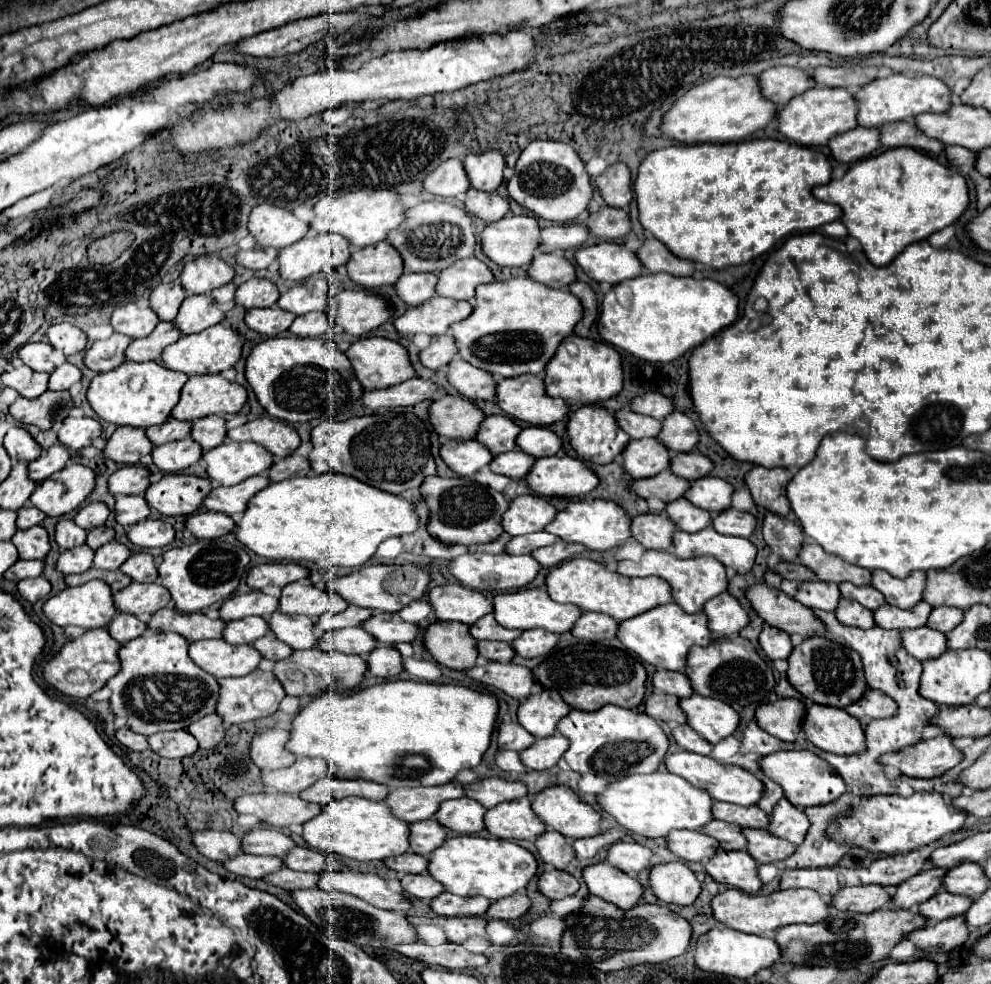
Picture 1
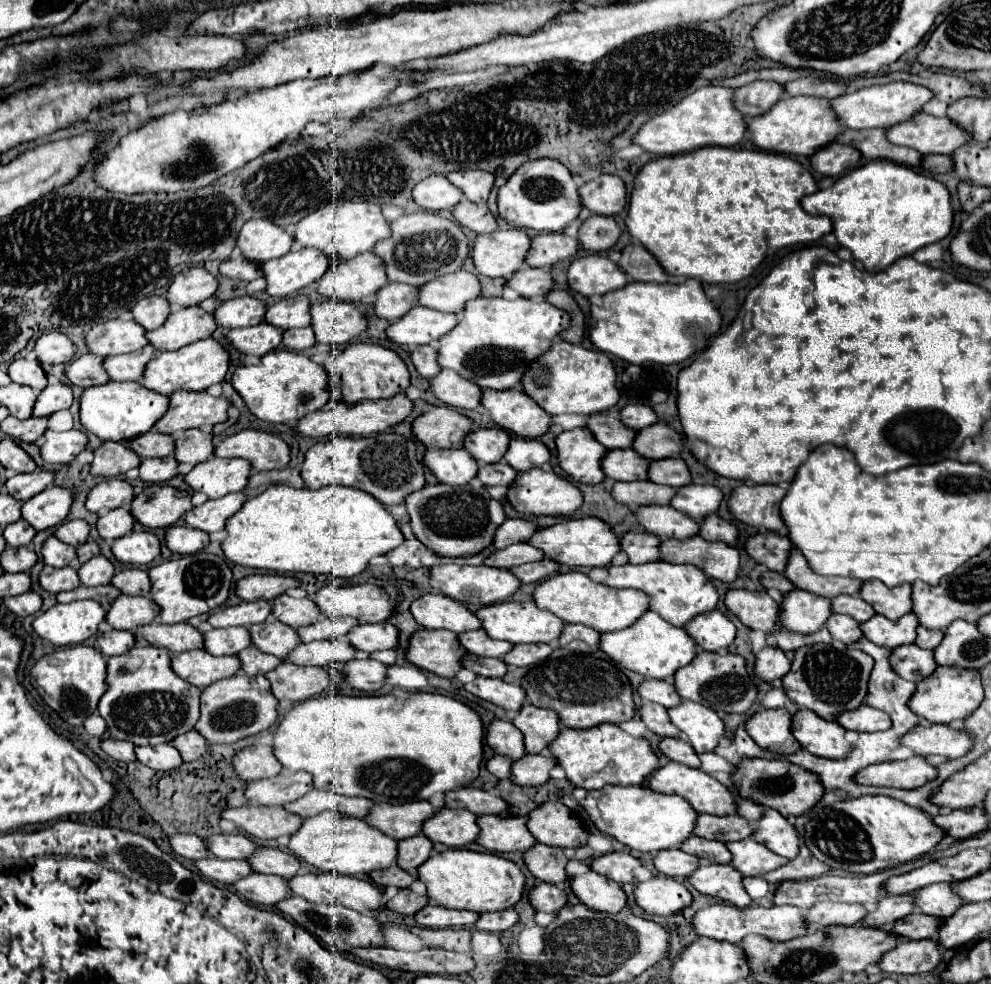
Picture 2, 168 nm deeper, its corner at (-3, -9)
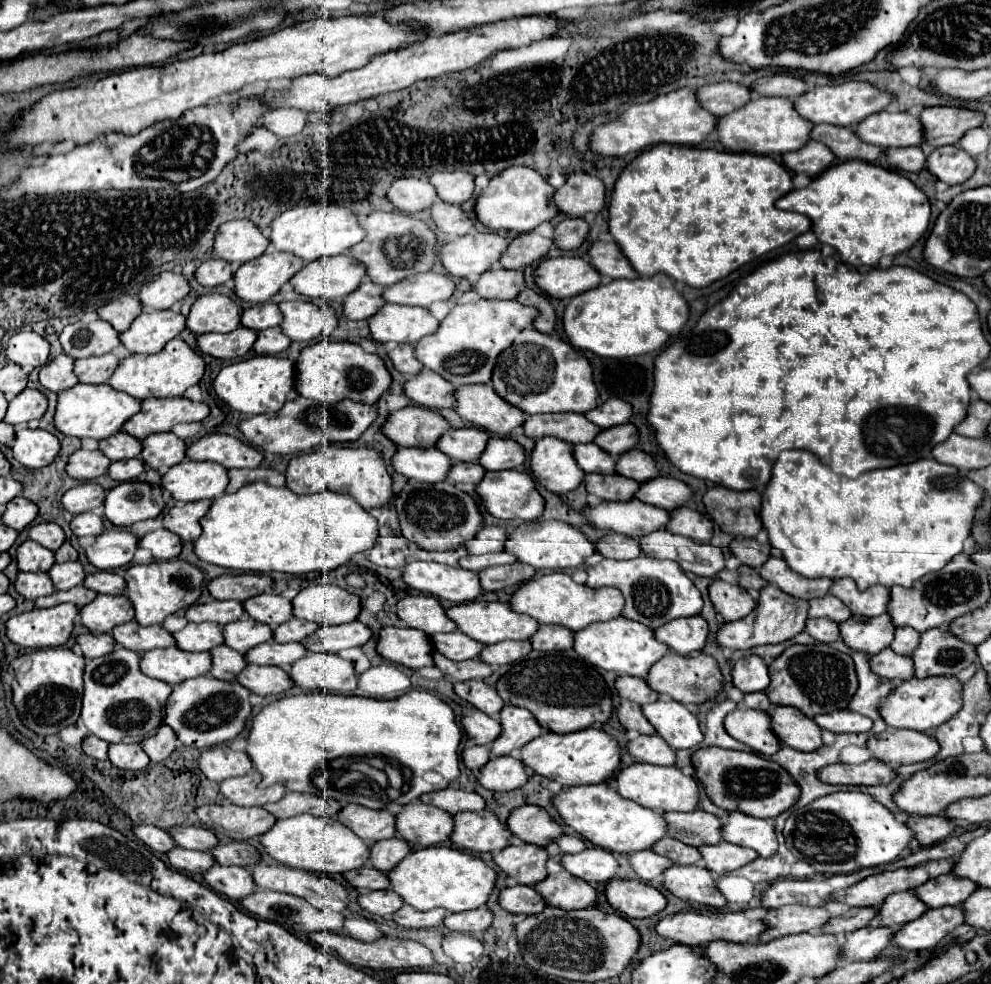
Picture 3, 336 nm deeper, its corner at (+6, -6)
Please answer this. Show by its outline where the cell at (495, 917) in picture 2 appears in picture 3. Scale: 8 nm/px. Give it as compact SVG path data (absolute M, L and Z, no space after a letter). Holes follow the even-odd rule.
M487 907L463 911L463 913L451 913L445 917L443 925L449 931L463 931L471 935L481 935L493 921L493 913Z

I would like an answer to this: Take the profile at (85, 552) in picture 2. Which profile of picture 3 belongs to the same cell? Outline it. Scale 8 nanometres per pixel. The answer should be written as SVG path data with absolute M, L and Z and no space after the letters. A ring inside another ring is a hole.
M65 541L65 543L55 551L55 563L71 561L71 559L77 559L77 551L71 547L71 543L69 543L69 541Z

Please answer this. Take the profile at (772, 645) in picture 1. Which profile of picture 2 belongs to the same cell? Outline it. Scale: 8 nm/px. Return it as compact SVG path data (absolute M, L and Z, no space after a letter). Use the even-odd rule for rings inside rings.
M766 646L756 654L754 674L760 680L766 680L766 682L780 680L788 670L790 670L790 660L788 660L786 652L780 652L778 648Z

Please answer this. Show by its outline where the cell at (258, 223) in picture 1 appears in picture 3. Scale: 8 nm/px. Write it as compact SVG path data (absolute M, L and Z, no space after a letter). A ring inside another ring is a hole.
M227 221L219 227L219 233L215 233L213 251L217 257L241 265L255 257L259 257L269 245L269 239L261 235L261 231L249 221Z

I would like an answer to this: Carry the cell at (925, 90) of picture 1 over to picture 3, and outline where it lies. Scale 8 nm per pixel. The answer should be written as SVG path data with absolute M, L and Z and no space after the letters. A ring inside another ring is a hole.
M849 81L849 83L841 83L841 85L815 87L815 89L803 93L803 97L797 97L793 103L795 103L795 109L799 111L799 115L803 115L803 119L807 119L815 125L831 123L831 125L841 125L841 127L855 127L867 115L883 111L891 101L893 101L891 93L879 91L871 83Z

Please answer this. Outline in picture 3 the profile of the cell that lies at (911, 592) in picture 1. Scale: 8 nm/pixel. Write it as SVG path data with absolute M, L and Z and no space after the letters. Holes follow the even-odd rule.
M835 579L829 593L839 597L849 607L849 611L859 617L877 617L885 613L887 601L889 601L887 587L873 585L865 591L859 591L855 581L851 579Z

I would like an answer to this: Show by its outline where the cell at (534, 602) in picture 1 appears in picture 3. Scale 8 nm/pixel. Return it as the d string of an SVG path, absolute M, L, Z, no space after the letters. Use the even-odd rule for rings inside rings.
M471 601L471 603L461 603L461 605L453 605L447 609L447 617L451 621L455 621L457 629L461 633L465 633L467 637L483 643L483 645L493 645L493 643L499 643L499 641L505 641L505 639L515 639L515 641L523 641L523 639L517 639L515 635L533 635L539 627L537 621L533 621L533 617L527 617L527 615L519 615L515 611L511 611L511 607L507 603L499 603L499 601L493 601L493 603L487 603L487 601Z

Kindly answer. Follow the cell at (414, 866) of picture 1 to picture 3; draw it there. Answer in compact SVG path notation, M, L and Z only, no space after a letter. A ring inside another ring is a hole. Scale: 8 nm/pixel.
M361 867L355 871L347 871L343 875L347 883L355 889L373 889L373 891L385 891L389 887L389 879L385 873L373 869L373 867Z

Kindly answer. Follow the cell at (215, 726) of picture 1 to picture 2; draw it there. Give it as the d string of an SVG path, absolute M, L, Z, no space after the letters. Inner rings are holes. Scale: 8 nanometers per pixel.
M192 730L192 732L186 732L182 736L176 736L172 740L172 746L176 746L182 754L182 760L184 762L192 762L192 760L198 760L206 750L208 750L208 742L204 740L204 736L200 736L200 732Z

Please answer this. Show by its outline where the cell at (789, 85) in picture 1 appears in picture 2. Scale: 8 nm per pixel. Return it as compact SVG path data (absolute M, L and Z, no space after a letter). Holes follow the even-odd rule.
M772 80L766 82L752 82L736 90L734 94L734 104L736 108L750 118L766 114L782 96L784 96L784 86Z

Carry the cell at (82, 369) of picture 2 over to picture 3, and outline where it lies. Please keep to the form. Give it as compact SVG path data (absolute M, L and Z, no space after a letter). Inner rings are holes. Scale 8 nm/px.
M59 355L51 359L41 371L39 371L39 383L49 391L63 391L77 383L79 379L73 373L73 359L67 355Z

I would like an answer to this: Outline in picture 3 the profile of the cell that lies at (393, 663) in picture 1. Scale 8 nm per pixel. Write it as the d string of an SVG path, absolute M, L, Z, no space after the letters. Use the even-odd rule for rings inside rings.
M307 653L289 669L293 685L303 689L325 689L335 693L353 693L357 687L357 673L351 661L329 653Z

